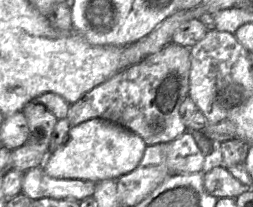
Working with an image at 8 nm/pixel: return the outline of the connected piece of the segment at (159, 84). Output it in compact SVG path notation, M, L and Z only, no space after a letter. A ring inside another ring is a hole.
M170 43L90 90L70 105L66 119L74 127L100 118L136 133L148 146L169 143L188 131L179 109L189 95L190 68L190 48Z

